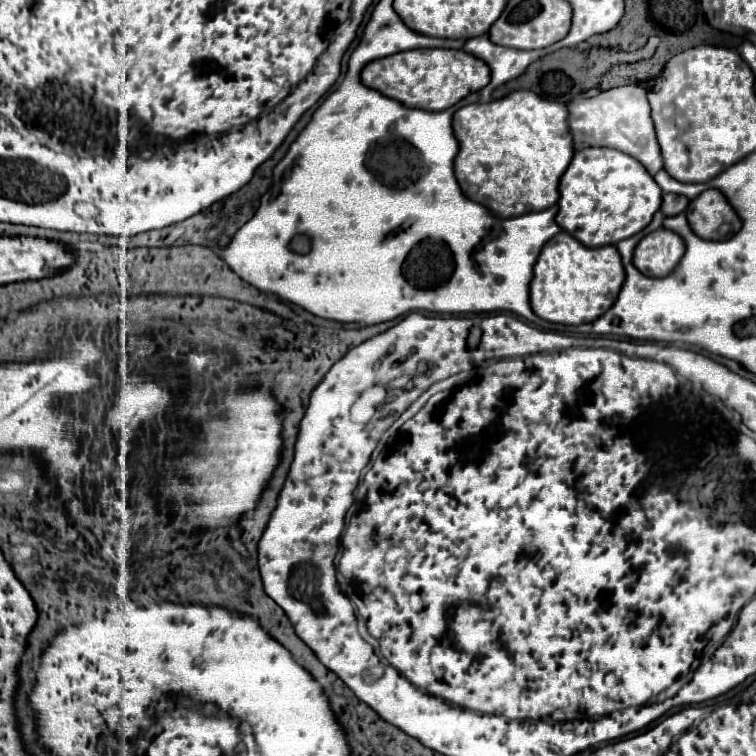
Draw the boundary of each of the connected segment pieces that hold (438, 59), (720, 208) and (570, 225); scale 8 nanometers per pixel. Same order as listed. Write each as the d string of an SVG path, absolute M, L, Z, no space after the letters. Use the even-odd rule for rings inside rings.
M419 48L369 62L361 70L361 82L387 98L399 100L407 108L445 110L467 94L485 88L489 84L489 74L491 72L485 62L463 50Z
M709 188L693 198L685 210L691 230L705 240L729 240L741 230L741 220L727 198Z
M585 148L581 152L575 152L569 168L561 176L559 182L559 212L555 216L557 224L567 230L573 238L577 238L587 248L599 248L607 244L617 244L625 238L631 238L633 234L641 232L653 218L653 214L661 206L663 192L653 180L653 176L629 154L623 154L615 148Z

